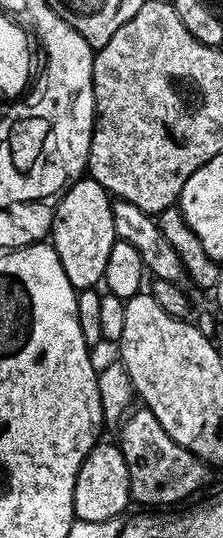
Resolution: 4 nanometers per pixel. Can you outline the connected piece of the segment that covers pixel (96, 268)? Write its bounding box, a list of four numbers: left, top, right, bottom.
[50,177,116,289]

